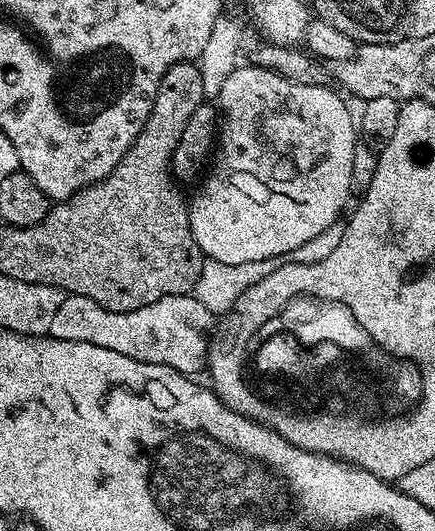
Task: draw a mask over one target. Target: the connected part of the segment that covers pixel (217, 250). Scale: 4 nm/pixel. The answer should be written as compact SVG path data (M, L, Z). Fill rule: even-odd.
M238 66L223 82L219 95L219 151L216 153L217 165L208 169L207 175L200 181L201 189L197 197L192 197L189 204L191 218L191 234L201 248L202 256L210 260L218 260L224 264L242 264L243 262L276 261L285 255L286 246L301 244L302 238L314 235L342 219L341 211L346 211L351 195L351 166L355 148L359 145L359 132L355 127L355 116L349 113L349 108L332 92L332 87L299 86L299 82L287 82L279 74L271 74L271 70L263 70L252 66Z

